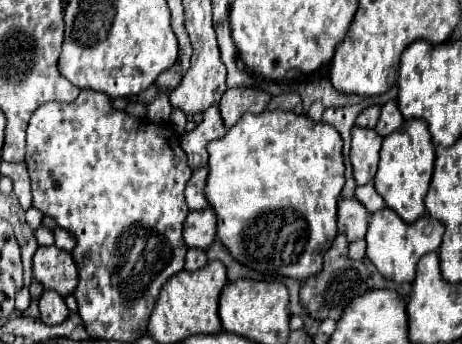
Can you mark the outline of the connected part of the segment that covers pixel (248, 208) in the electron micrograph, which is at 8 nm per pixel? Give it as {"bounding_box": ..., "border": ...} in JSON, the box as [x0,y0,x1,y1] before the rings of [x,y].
{"bounding_box":[204,111,344,281],"border":[[[264,111],[260,115],[246,113],[246,117],[242,117],[234,127],[230,127],[222,139],[212,141],[208,145],[208,153],[210,153],[210,161],[208,161],[210,173],[208,173],[208,181],[204,187],[204,195],[216,213],[216,237],[230,251],[230,255],[238,263],[246,265],[248,269],[254,269],[264,275],[282,275],[282,277],[292,277],[292,279],[304,281],[306,277],[318,273],[318,269],[322,269],[322,257],[324,257],[326,249],[330,247],[330,241],[334,241],[334,237],[338,235],[336,203],[338,203],[340,191],[344,187],[344,159],[342,159],[340,133],[328,123],[314,123],[310,117],[306,117],[302,113],[294,113],[294,111]]]}

